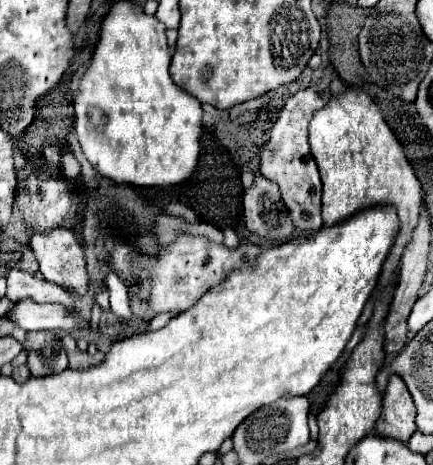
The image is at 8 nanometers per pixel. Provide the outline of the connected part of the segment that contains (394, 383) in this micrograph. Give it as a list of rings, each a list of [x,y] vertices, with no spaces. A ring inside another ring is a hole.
[[[391,375],[383,395],[383,411],[375,433],[379,437],[391,437],[395,441],[407,443],[415,431],[415,403],[411,393],[407,391],[401,377]]]

